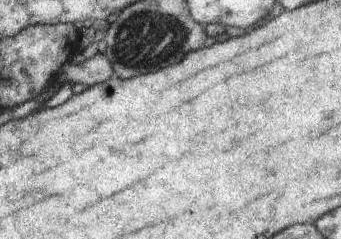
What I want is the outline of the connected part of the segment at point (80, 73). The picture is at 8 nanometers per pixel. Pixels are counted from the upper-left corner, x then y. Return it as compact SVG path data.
M98 53L78 65L68 63L58 76L61 83L84 83L93 87L117 76L114 63L106 53Z

